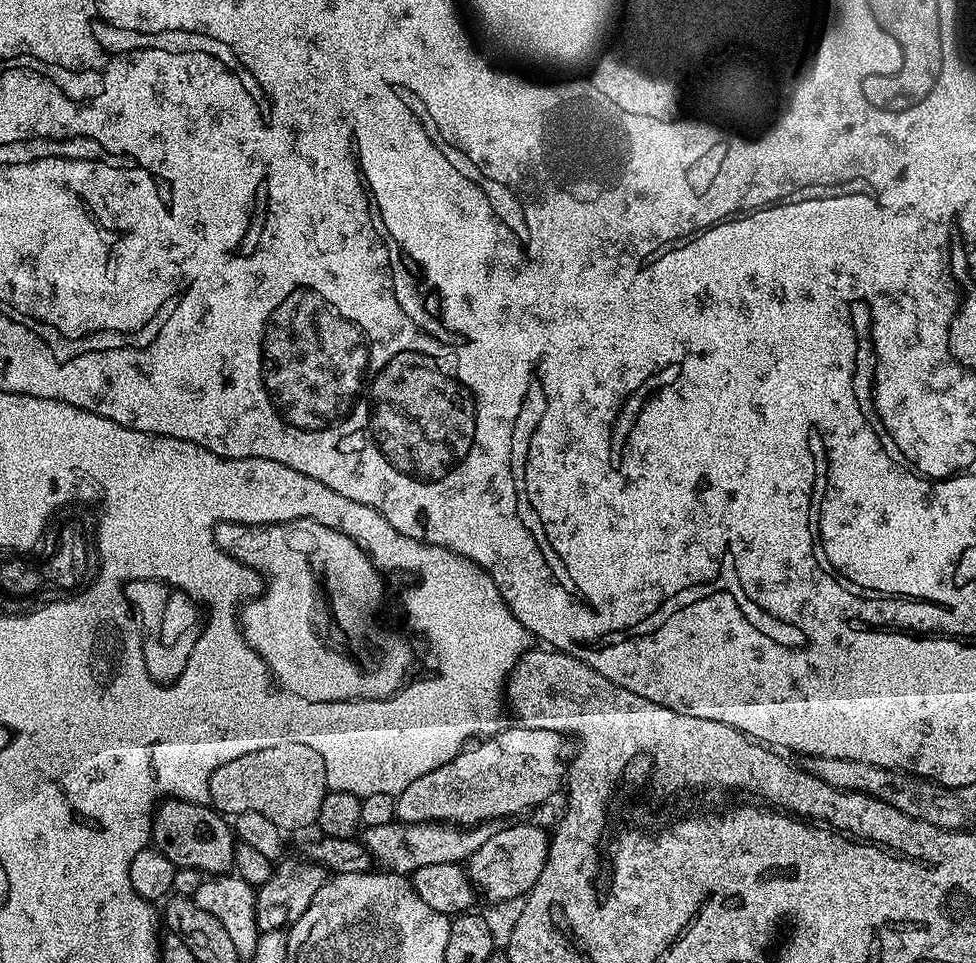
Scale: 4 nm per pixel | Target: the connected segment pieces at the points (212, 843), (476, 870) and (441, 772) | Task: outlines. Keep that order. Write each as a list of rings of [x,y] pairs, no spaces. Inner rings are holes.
[[[167,799],[155,809],[151,843],[177,868],[198,870],[216,878],[221,875],[219,872],[233,867],[238,841],[233,825],[217,809],[208,804]]]
[[[512,822],[509,824],[512,824],[509,826],[509,828],[503,828],[504,826],[497,827],[496,832],[493,836],[490,838],[486,838],[486,842],[482,842],[482,846],[478,846],[478,850],[474,850],[474,854],[469,858],[469,860],[466,862],[466,871],[468,873],[469,881],[477,889],[480,888],[482,891],[484,891],[484,896],[488,900],[516,900],[519,901],[521,898],[528,895],[528,891],[531,890],[531,888],[534,886],[534,882],[538,882],[538,878],[542,874],[542,866],[546,866],[546,862],[548,861],[548,846],[550,843],[550,836],[549,833],[546,831],[543,832],[542,829],[539,828],[536,824],[514,824],[518,822]]]
[[[505,727],[503,730],[481,739],[481,744],[461,748],[450,762],[446,762],[438,770],[430,770],[430,774],[422,774],[415,782],[410,782],[406,790],[396,797],[396,820],[402,824],[455,824],[471,826],[500,822],[503,816],[514,818],[518,812],[527,808],[536,808],[551,798],[552,792],[561,791],[566,780],[566,756],[564,760],[565,737],[559,732],[538,730],[537,728]]]

